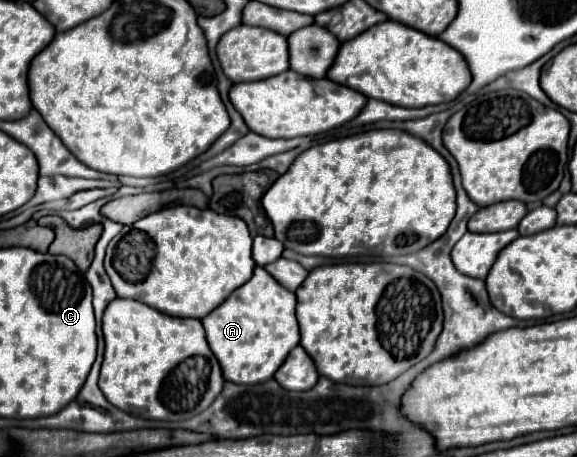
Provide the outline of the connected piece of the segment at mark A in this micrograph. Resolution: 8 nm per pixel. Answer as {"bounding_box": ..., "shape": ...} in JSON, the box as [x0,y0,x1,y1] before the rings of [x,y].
{"bounding_box":[202,267,300,385],"shape":[[[256,267],[252,279],[238,287],[220,307],[202,319],[210,349],[220,361],[224,379],[242,385],[264,383],[272,379],[286,355],[300,343],[296,321],[296,295],[286,291],[262,267]]]}

